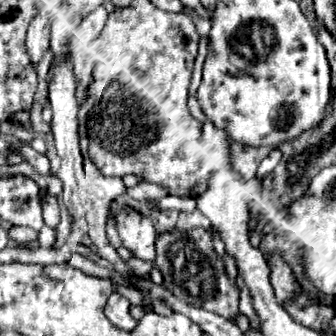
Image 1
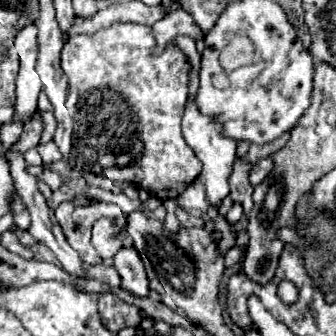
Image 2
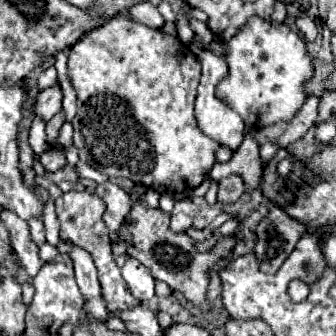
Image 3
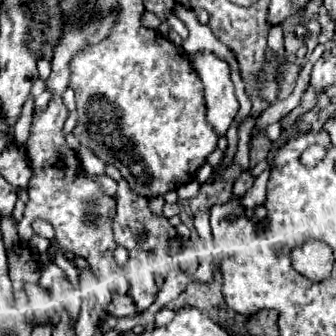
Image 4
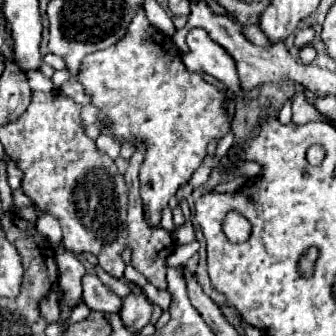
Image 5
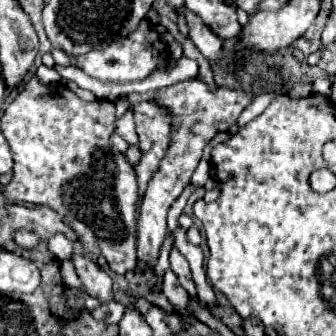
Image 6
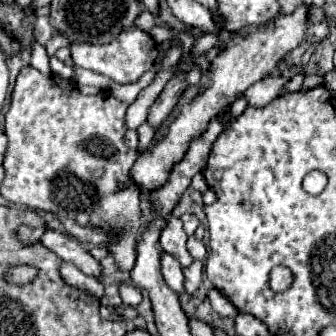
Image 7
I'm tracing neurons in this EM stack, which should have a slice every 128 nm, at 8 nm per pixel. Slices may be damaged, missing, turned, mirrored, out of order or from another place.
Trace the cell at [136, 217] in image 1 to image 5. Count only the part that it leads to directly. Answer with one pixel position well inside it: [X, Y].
[136, 314]

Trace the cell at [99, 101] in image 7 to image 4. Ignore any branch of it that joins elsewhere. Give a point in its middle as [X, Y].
[61, 191]

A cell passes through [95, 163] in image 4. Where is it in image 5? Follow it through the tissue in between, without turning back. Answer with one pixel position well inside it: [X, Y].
[112, 148]

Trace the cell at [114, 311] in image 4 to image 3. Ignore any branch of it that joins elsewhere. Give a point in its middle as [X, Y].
[140, 321]

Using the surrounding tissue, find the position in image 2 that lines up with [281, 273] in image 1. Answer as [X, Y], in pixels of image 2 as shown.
[267, 276]

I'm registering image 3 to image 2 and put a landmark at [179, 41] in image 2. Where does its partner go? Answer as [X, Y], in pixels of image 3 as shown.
[189, 41]

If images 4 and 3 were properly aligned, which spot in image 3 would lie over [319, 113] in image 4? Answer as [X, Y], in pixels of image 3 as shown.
[323, 112]

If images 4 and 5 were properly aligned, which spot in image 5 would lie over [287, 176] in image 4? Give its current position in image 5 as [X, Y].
[291, 175]

